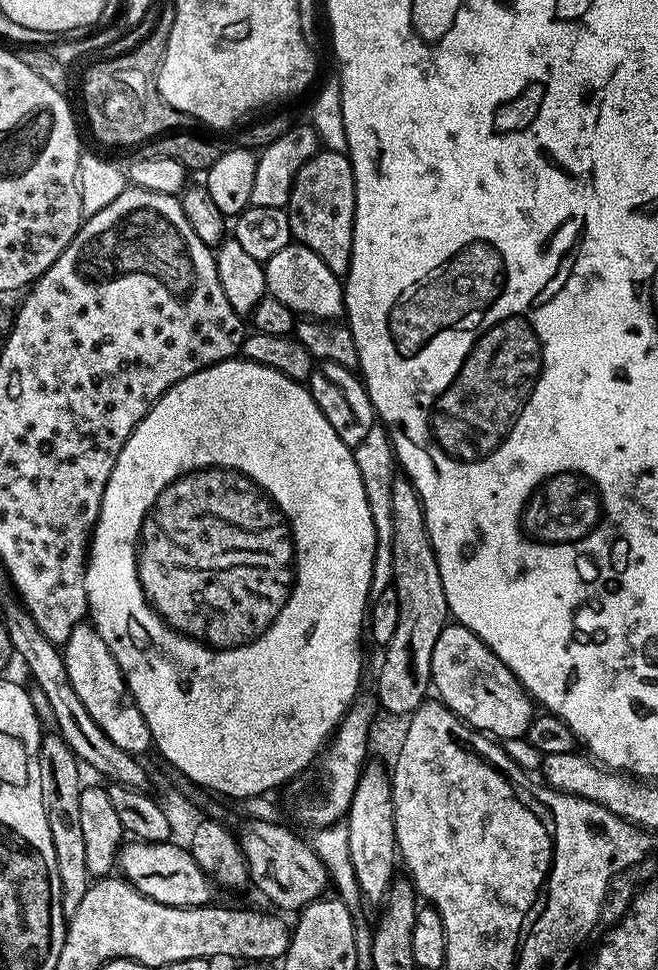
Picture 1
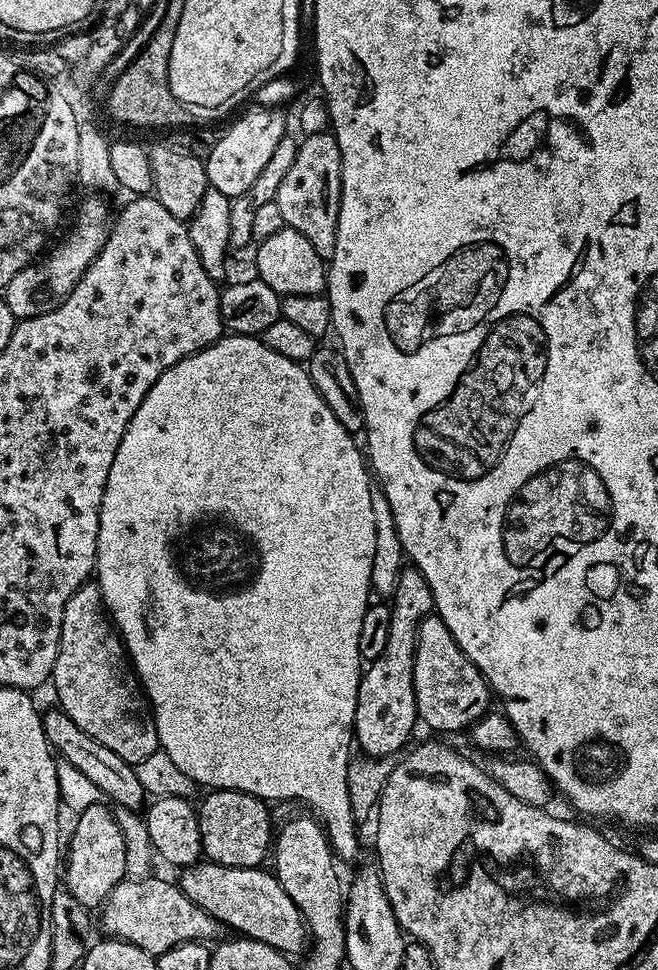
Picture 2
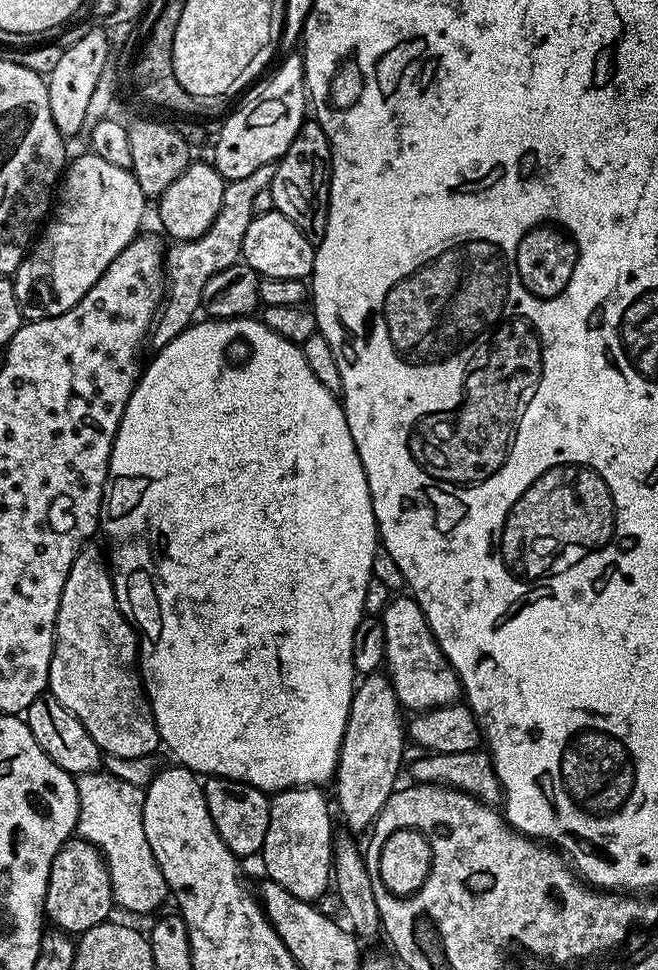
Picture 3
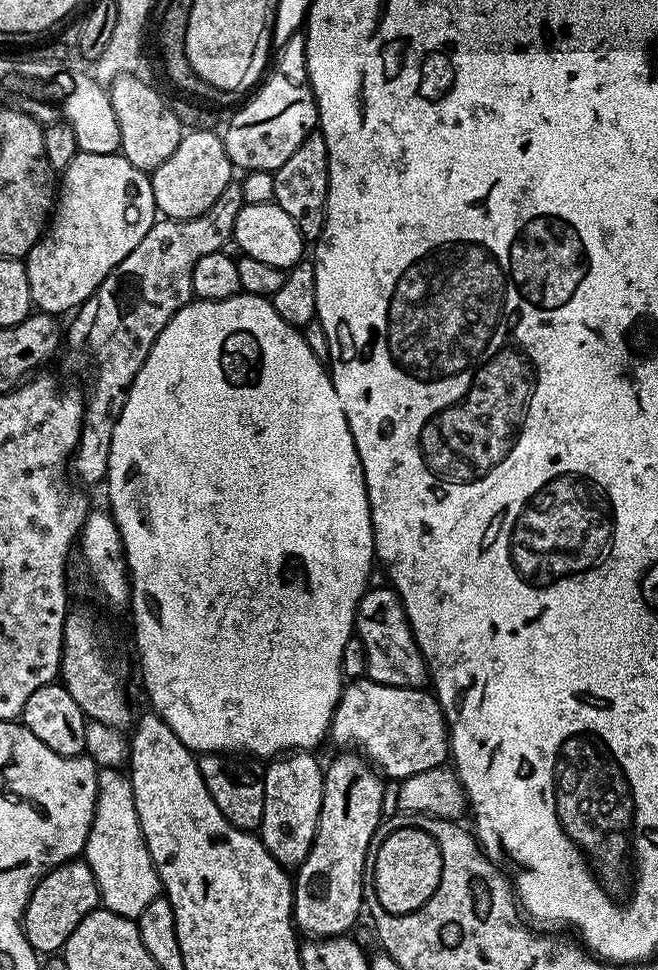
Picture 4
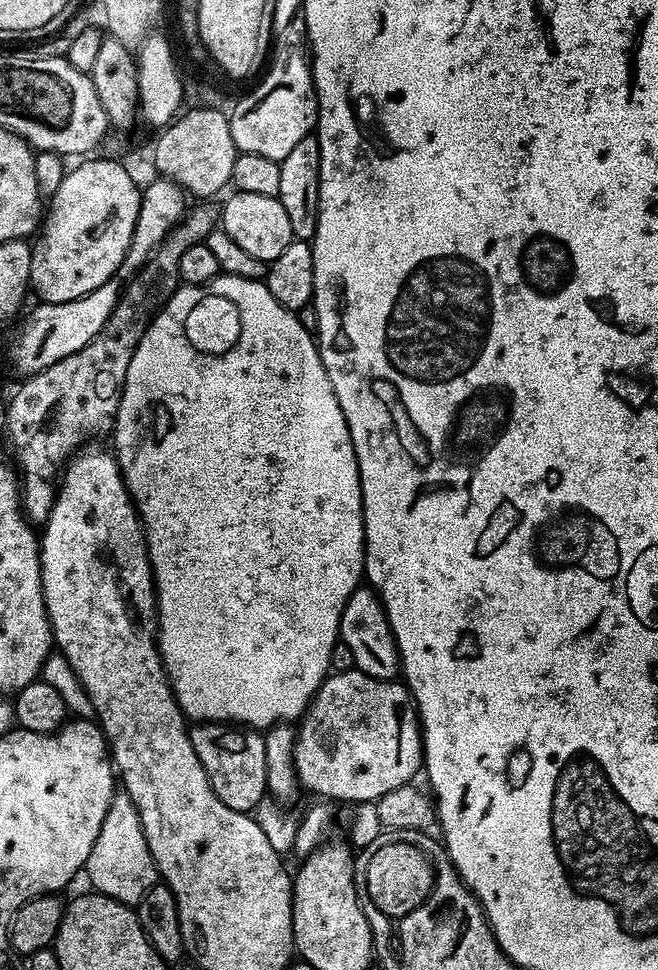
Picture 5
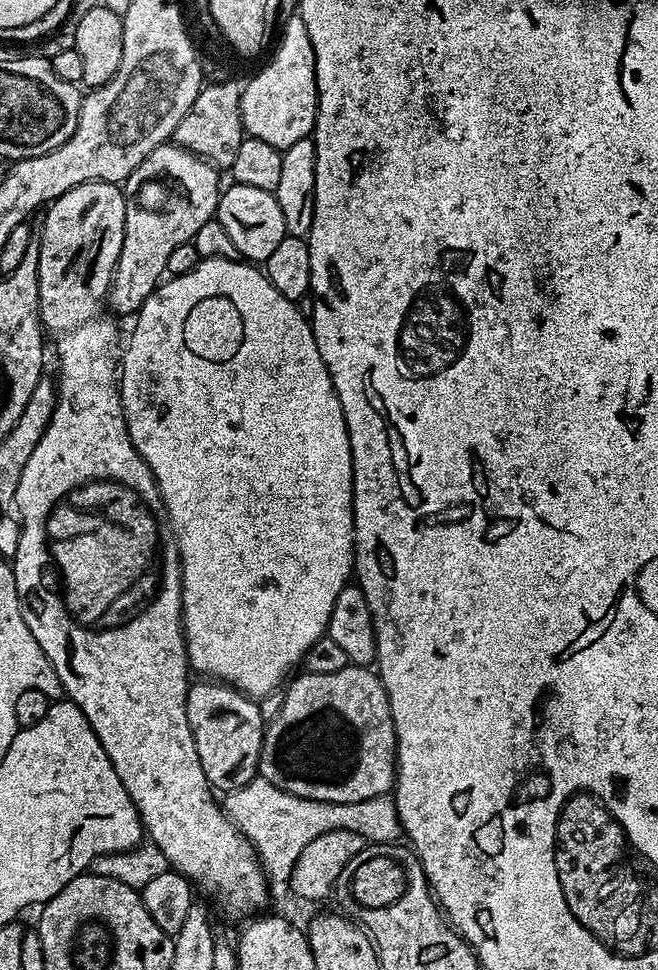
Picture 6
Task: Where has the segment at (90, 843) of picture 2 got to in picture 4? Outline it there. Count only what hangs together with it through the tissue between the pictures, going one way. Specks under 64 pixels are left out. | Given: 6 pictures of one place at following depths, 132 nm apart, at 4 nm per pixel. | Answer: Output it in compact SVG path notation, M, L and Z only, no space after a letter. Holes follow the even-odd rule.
M83 858L67 860L65 864L51 868L34 886L22 917L26 942L30 942L38 954L59 953L70 934L74 934L78 922L98 907L101 907L100 891L90 866Z

